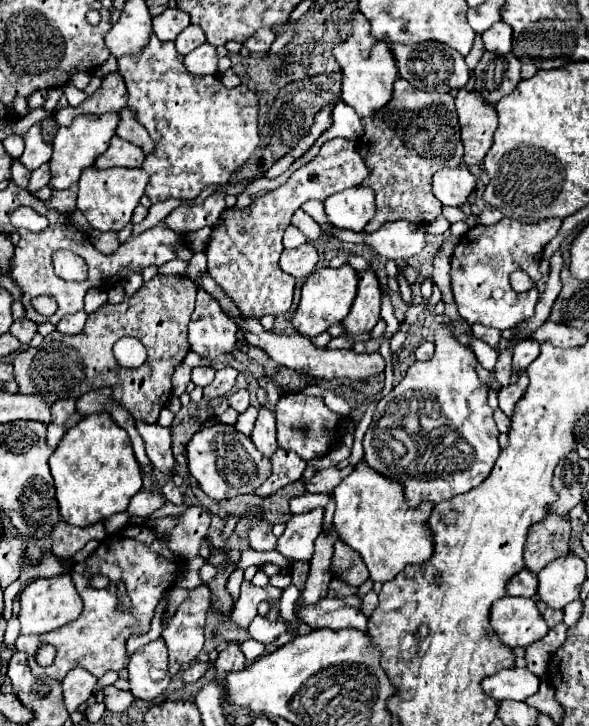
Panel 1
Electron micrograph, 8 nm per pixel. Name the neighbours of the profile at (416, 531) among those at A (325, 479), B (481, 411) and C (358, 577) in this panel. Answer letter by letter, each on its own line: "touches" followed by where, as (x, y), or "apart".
A: touches (341, 481)
B: touches (400, 482)
C: touches (359, 555)

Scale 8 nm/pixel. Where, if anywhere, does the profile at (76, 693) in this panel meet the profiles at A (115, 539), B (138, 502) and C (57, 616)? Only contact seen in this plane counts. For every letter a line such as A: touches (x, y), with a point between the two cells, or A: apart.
A: touches (81, 667)
B: apart
C: apart

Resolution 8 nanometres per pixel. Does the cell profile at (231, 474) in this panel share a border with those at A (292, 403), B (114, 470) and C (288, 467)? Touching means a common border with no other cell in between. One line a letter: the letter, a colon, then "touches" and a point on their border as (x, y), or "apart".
A: apart
B: apart
C: touches (268, 477)

